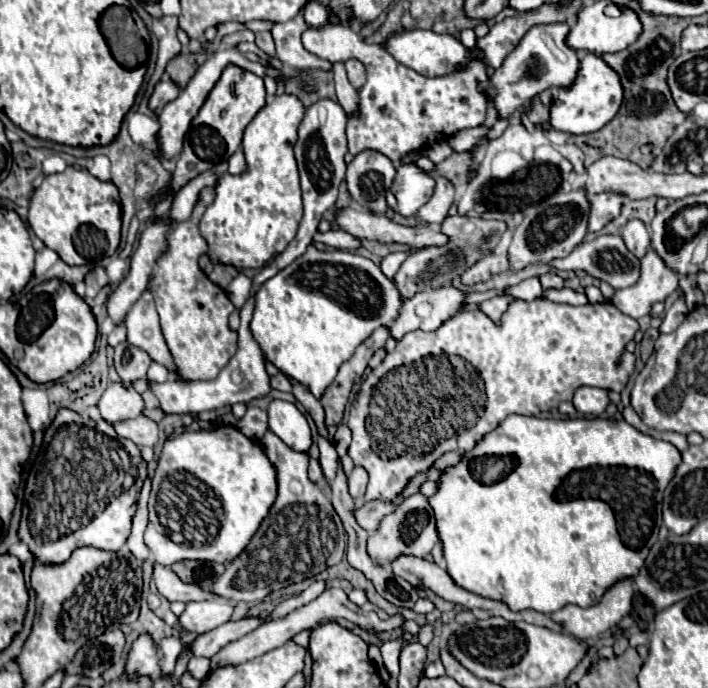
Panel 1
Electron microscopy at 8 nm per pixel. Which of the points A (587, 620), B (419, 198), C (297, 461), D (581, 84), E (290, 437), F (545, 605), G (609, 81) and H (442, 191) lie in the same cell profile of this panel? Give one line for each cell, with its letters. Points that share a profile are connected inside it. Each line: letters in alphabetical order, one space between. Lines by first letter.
A
B
C
D G
E
F
H

